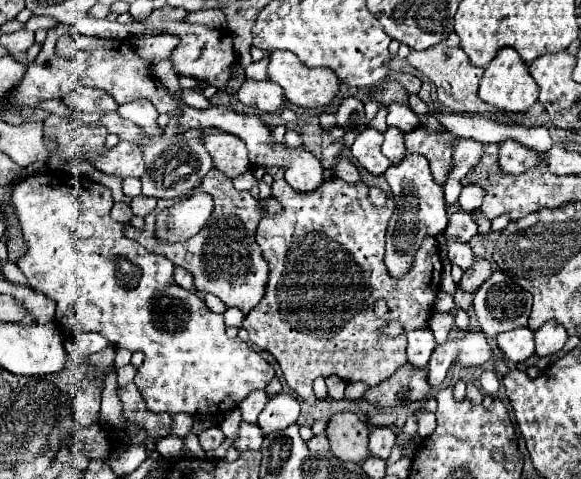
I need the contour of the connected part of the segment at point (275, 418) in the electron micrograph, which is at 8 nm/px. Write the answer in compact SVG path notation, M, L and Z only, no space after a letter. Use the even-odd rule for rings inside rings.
M277 394L271 396L263 412L259 414L259 426L265 434L289 428L289 424L295 424L299 418L299 402L289 394Z

